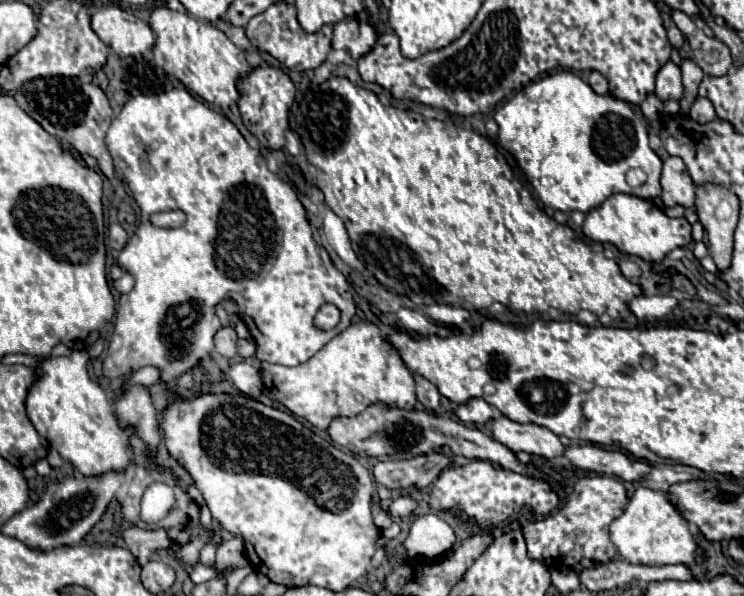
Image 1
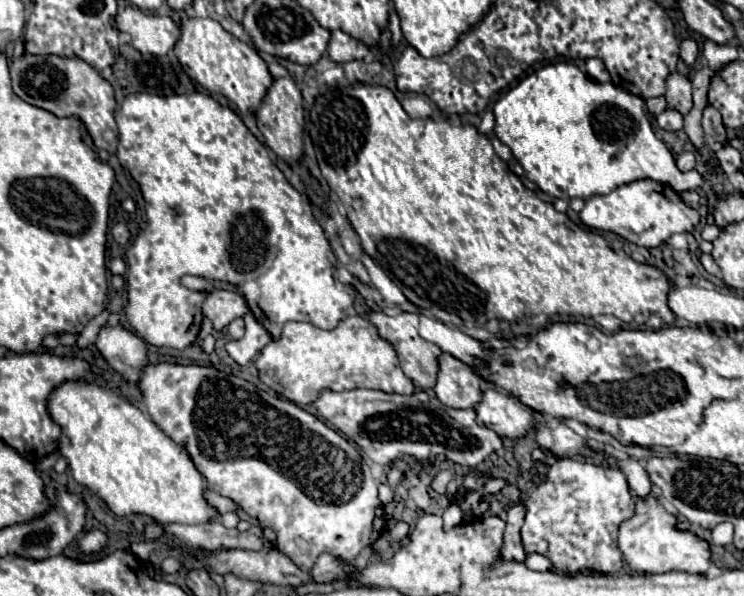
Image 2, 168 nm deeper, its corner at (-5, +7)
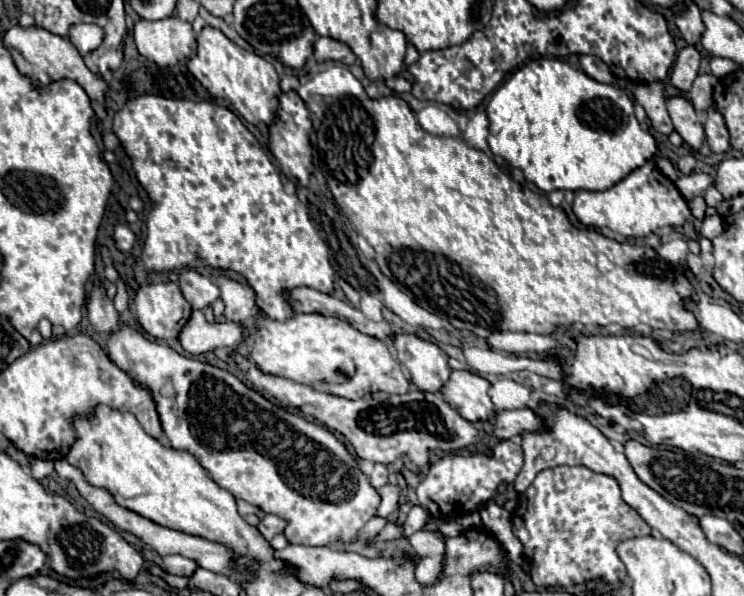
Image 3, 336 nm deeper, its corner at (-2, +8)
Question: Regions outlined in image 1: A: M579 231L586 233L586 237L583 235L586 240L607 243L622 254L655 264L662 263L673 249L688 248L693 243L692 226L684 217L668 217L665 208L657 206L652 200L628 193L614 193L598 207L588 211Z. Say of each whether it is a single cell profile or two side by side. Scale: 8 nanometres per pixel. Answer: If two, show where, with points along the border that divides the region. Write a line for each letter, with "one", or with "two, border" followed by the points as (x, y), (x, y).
A: one

